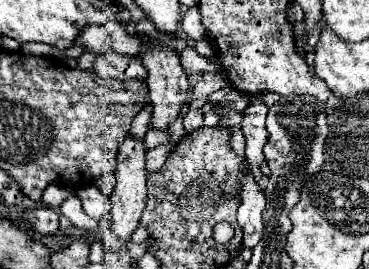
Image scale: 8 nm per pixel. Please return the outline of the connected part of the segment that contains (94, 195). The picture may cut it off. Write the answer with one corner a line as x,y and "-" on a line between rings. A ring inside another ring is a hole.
88,186
82,190
76,190
76,196
82,202
84,212
94,218
94,220
104,220
108,210
110,210
110,198
98,188
98,186

